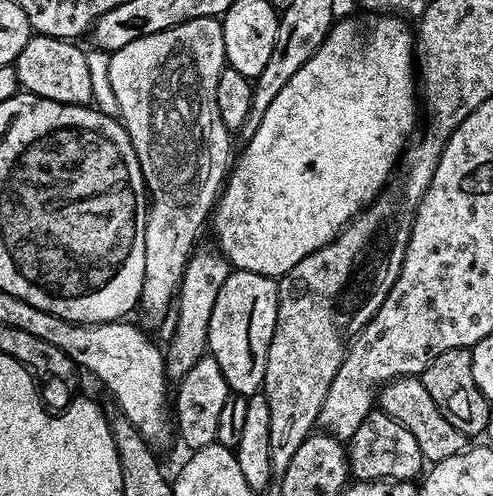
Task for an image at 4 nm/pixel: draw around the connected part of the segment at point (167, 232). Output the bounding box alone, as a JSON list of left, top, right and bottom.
[108,18,232,324]

